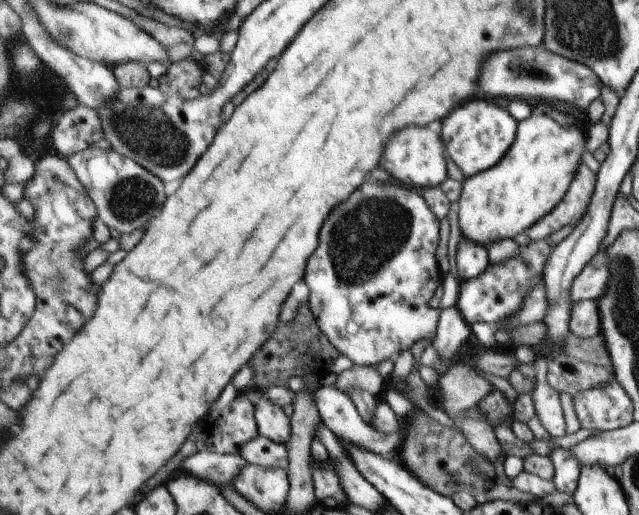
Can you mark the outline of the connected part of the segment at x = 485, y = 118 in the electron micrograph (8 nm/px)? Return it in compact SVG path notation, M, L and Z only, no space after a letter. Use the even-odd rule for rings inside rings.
M471 100L445 118L443 142L450 158L465 178L468 178L501 163L517 139L518 128L518 121L496 102Z

